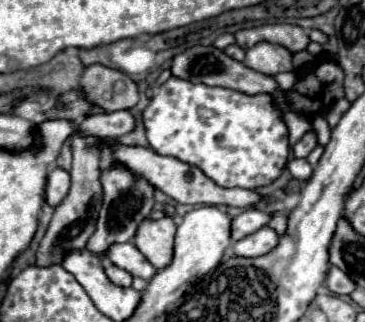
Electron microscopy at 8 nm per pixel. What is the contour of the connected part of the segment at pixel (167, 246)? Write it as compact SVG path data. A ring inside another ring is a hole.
M165 216L161 220L147 218L141 222L133 242L157 270L163 270L167 264L171 264L175 232L177 222L171 216Z

